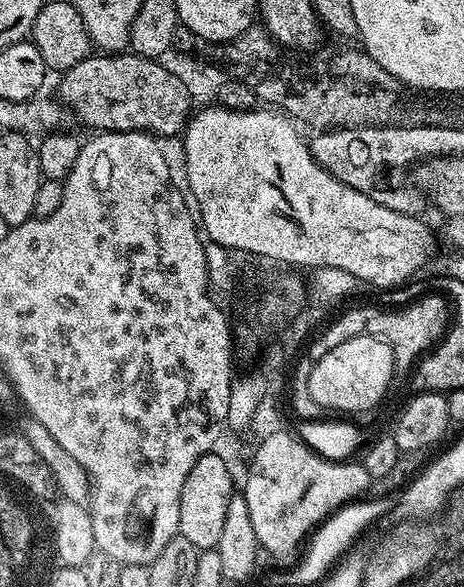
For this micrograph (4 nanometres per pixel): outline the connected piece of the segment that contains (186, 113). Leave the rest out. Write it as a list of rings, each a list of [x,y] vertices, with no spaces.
[[[130,51],[92,55],[66,70],[59,81],[58,100],[79,112],[91,131],[154,133],[160,139],[178,138],[193,116],[193,98],[184,83],[161,67],[158,60]]]

